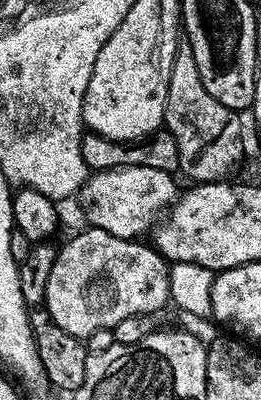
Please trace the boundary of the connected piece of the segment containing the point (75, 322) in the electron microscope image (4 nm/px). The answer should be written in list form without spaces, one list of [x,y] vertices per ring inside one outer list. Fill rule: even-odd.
[[[91,225],[85,226],[85,228],[85,231],[78,232],[65,247],[61,246],[59,250],[57,250],[54,269],[50,269],[50,281],[46,281],[46,293],[44,294],[43,307],[48,310],[50,317],[54,321],[54,325],[58,325],[58,329],[62,329],[66,333],[70,333],[82,341],[88,341],[91,335],[96,335],[99,331],[106,330],[107,327],[113,327],[113,329],[119,328],[120,323],[126,321],[126,317],[134,317],[135,315],[156,315],[160,313],[160,310],[162,310],[164,306],[169,306],[170,277],[168,276],[168,269],[170,264],[155,247],[144,241],[114,237],[114,233],[106,233],[106,229],[98,229]]]

